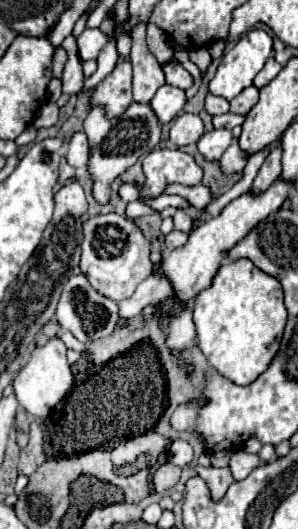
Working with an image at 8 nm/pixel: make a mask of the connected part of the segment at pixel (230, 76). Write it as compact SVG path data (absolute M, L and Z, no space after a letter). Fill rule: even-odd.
M262 29L248 31L222 57L222 63L210 81L210 93L232 101L242 89L252 85L252 79L264 67L270 53L272 37Z

